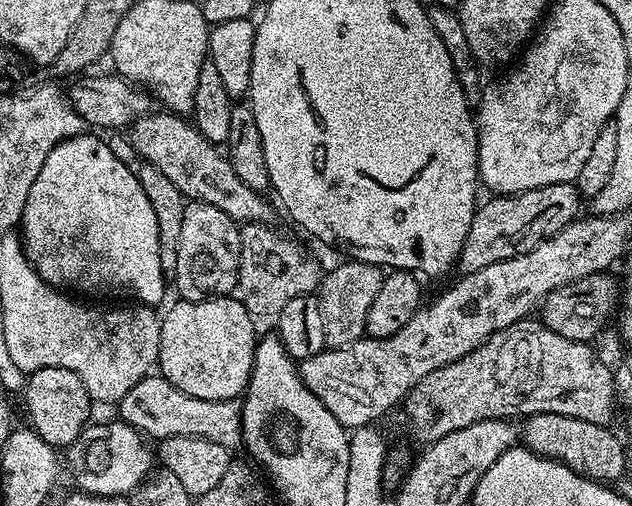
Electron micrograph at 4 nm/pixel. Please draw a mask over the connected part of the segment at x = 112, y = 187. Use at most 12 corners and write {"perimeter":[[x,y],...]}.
{"perimeter":[[95,133],[46,156],[19,233],[65,292],[153,308],[158,219]]}

